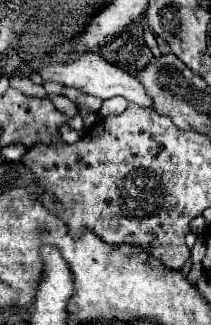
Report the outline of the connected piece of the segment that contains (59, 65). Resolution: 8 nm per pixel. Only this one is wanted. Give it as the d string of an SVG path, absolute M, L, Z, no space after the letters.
M96 51L92 53L82 53L80 59L72 59L72 61L56 61L56 63L46 63L38 69L40 77L44 81L58 81L58 83L64 83L72 89L78 89L82 87L86 95L94 95L94 97L100 97L100 99L110 99L110 97L116 97L116 95L122 95L124 99L128 99L130 103L136 103L136 105L142 105L142 107L152 107L150 105L150 99L142 87L142 83L138 79L134 79L130 73L110 65L108 61L104 61Z

